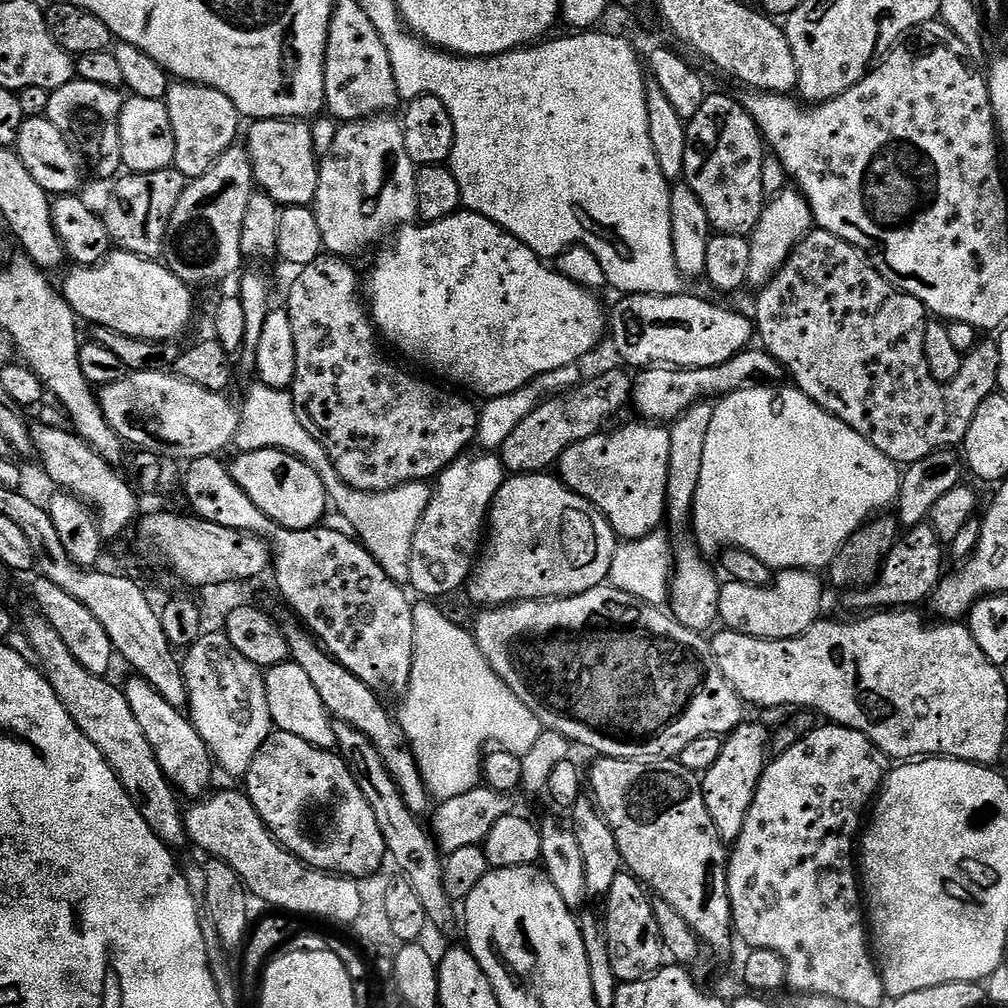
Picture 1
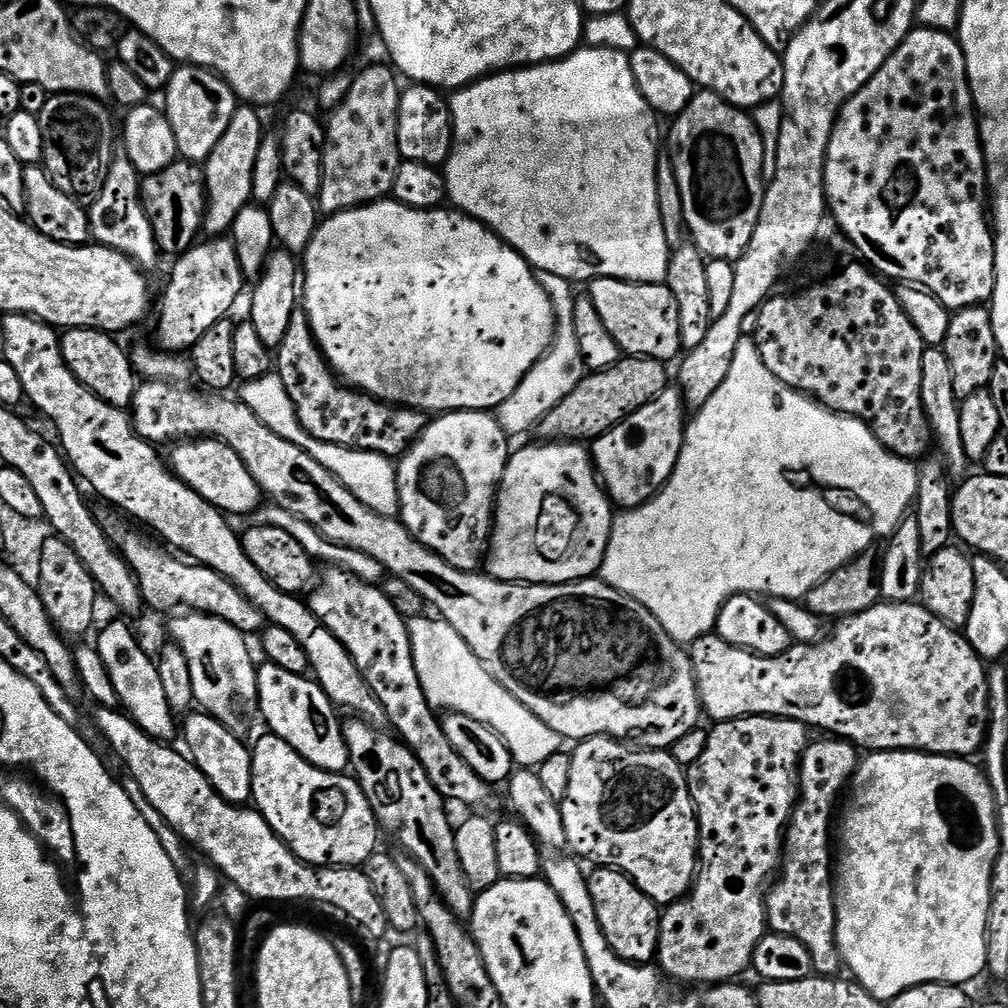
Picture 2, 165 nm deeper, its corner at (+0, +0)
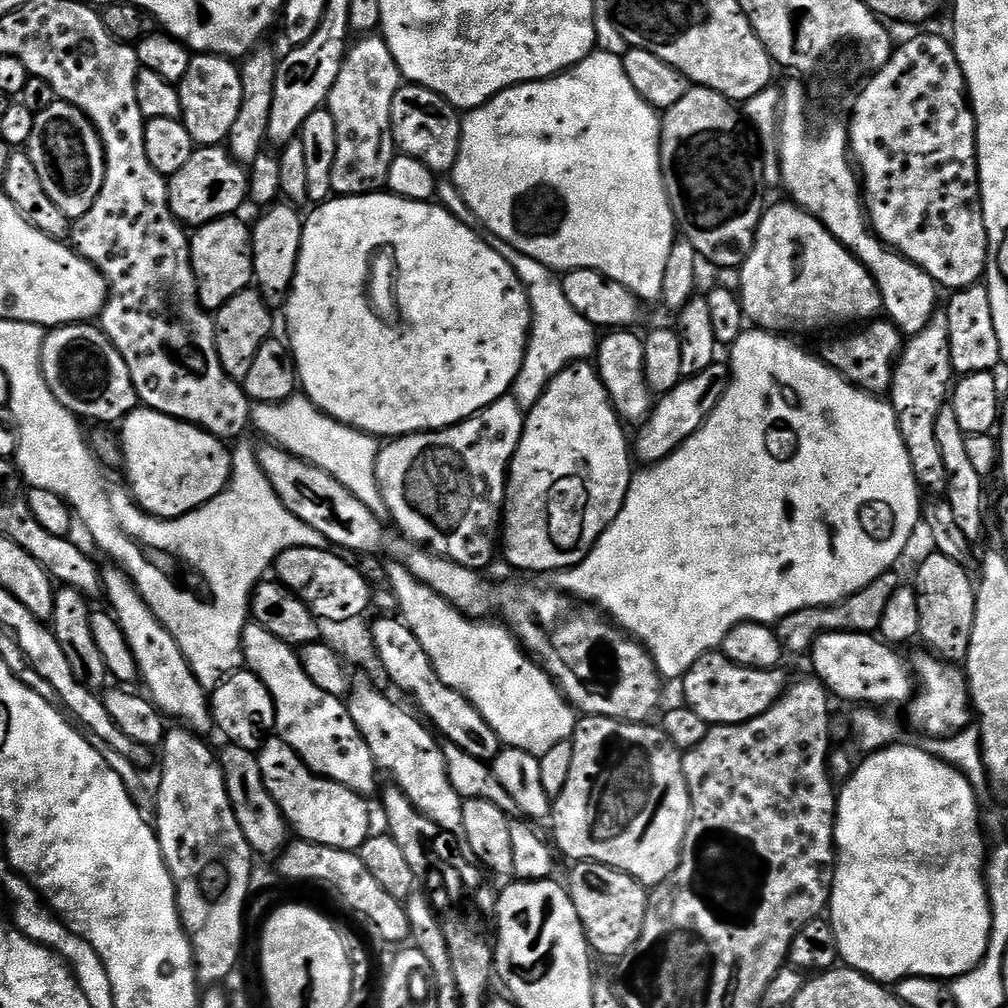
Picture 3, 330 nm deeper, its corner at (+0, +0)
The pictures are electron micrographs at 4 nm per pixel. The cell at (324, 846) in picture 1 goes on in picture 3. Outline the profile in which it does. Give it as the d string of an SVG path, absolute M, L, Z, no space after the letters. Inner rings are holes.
M279 738L265 739L256 761L262 770L266 790L280 807L289 829L299 839L347 852L357 851L368 841L373 828L372 816L368 813L369 801L365 797L338 782L325 780L324 777L310 771L301 762L299 754Z

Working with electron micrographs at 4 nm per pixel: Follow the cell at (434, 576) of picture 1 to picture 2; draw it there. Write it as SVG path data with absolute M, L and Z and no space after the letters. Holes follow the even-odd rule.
M491 411L446 412L435 417L416 437L411 448L399 457L396 481L400 499L399 519L418 543L436 552L450 566L475 572L485 563L486 549L494 527L494 505L500 479L508 465L510 437L502 430Z

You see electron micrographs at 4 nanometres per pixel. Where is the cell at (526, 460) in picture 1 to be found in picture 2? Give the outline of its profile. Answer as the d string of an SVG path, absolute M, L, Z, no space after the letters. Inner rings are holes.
M628 356L606 370L588 372L584 379L578 382L578 386L574 386L574 390L570 390L570 394L566 394L566 398L562 398L562 402L558 402L558 406L554 406L550 414L546 414L546 418L538 425L538 432L544 435L541 437L551 438L556 442L591 442L598 436L606 435L627 416L634 414L634 410L642 410L642 406L658 398L658 394L662 394L662 390L669 387L668 372L664 368L667 367L663 360L655 360L649 356Z

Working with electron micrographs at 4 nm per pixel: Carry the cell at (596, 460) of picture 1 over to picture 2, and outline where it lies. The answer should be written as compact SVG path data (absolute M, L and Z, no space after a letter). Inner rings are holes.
M669 386L658 394L642 410L634 410L618 426L604 436L598 436L590 444L594 467L603 483L609 500L620 510L642 506L674 474L674 466L682 454L686 427L686 405L679 387Z

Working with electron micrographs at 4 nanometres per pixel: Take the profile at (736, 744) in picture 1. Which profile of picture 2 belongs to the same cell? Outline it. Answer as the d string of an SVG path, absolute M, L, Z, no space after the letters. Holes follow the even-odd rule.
M746 716L742 720L726 720L715 725L716 729L708 732L706 750L698 758L698 762L687 765L686 775L688 789L692 795L692 805L696 808L696 820L700 823L700 847L698 849L699 868L692 887L683 900L675 904L667 905L663 909L660 918L660 945L656 951L658 967L665 977L673 976L676 980L688 984L684 986L715 986L725 982L735 981L745 971L749 971L752 955L758 946L758 942L766 935L768 928L768 905L766 903L766 889L770 881L777 875L782 864L782 853L786 843L786 829L788 821L792 819L792 809L796 807L798 799L798 776L797 769L800 760L804 757L804 751L810 743L810 729L808 725L797 720L787 720L781 716Z

